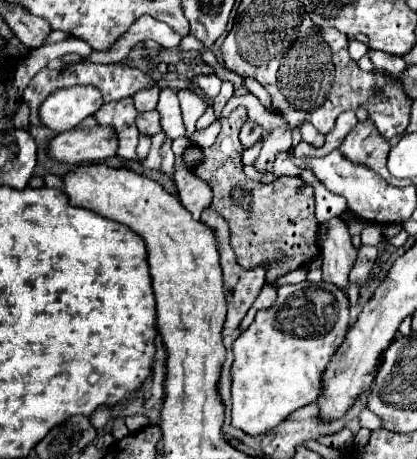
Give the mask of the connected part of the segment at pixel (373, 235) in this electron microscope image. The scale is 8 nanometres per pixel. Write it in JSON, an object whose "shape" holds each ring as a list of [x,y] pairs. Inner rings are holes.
{"shape":[[[368,223],[368,225],[362,229],[360,237],[362,237],[362,245],[378,245],[378,243],[384,239],[382,227],[376,225],[376,223]]]}

